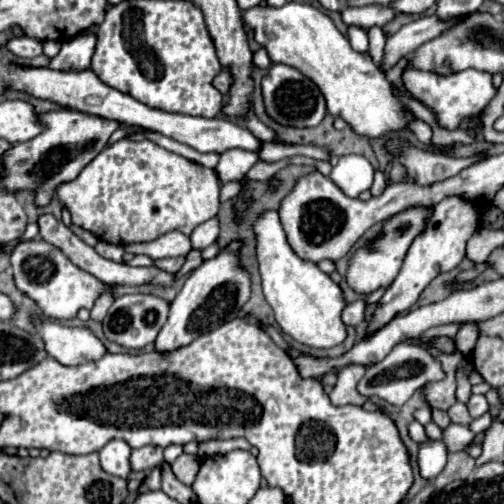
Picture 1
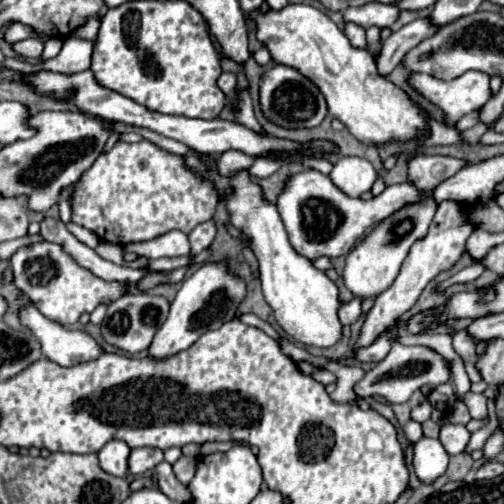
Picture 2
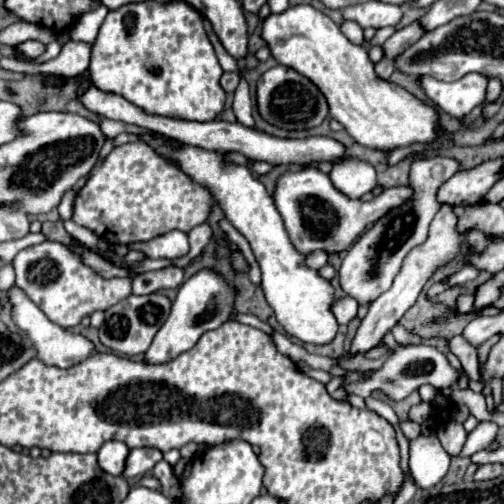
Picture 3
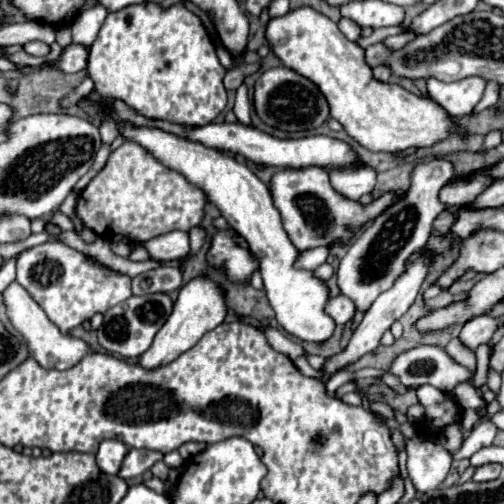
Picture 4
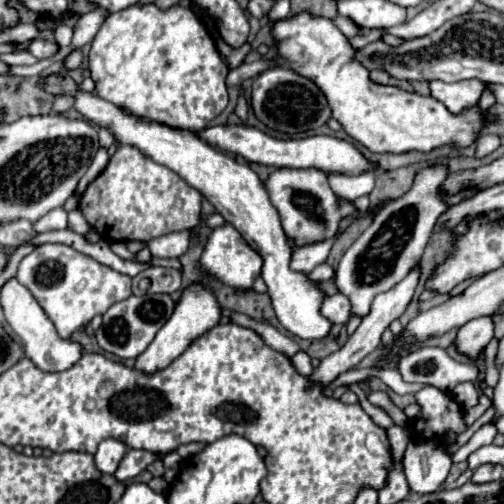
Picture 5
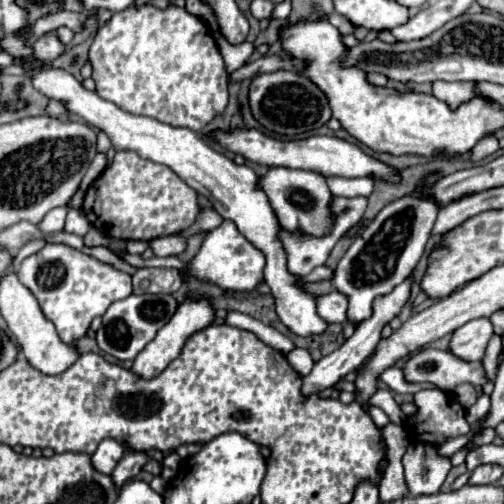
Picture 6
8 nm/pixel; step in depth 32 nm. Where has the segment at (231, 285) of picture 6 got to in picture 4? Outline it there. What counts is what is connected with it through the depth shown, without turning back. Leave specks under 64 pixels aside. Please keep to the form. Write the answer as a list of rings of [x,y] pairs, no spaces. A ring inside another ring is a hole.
[[[218,230],[218,234],[212,236],[212,248],[208,252],[208,260],[212,264],[224,264],[226,266],[226,274],[232,278],[232,280],[248,280],[252,270],[258,268],[258,260],[244,248],[240,248],[234,240],[232,240],[232,234],[226,232],[226,230]]]

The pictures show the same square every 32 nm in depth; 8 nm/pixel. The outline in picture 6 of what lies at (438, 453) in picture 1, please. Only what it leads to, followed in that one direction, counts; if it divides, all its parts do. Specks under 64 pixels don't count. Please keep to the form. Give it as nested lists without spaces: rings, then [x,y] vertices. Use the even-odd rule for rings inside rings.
[[[410,444],[402,464],[412,496],[436,494],[452,468],[450,458],[438,454],[432,444]]]

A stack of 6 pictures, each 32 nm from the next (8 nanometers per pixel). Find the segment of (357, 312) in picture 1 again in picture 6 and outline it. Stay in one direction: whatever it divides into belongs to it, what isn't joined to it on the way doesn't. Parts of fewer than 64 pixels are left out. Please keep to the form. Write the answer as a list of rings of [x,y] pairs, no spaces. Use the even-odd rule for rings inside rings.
[[[332,292],[332,294],[326,294],[326,296],[318,298],[318,314],[326,322],[344,324],[348,320],[346,310],[348,310],[348,298],[340,292]]]

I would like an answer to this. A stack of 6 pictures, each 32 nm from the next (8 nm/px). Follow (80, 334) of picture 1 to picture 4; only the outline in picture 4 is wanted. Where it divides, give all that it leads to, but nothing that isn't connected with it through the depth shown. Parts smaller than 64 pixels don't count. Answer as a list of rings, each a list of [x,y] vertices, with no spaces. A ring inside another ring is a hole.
[[[12,282],[4,290],[4,302],[6,302],[6,308],[8,308],[10,322],[24,336],[24,340],[28,342],[32,358],[36,358],[40,362],[40,366],[44,366],[44,368],[56,368],[56,370],[66,370],[66,368],[72,368],[74,364],[78,364],[86,354],[92,352],[90,346],[82,338],[74,338],[72,334],[60,332],[56,328],[56,324],[52,324],[48,320],[48,316],[44,314],[44,310],[30,298],[30,294],[20,284]]]

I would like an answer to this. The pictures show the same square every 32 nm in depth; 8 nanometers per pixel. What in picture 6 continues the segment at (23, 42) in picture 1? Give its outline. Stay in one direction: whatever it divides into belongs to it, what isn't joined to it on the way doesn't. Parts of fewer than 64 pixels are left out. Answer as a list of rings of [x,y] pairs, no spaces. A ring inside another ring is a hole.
[[[48,32],[48,34],[44,34],[40,40],[36,40],[32,44],[32,50],[36,52],[38,60],[54,60],[58,54],[62,54],[64,46],[56,38],[56,32]]]

